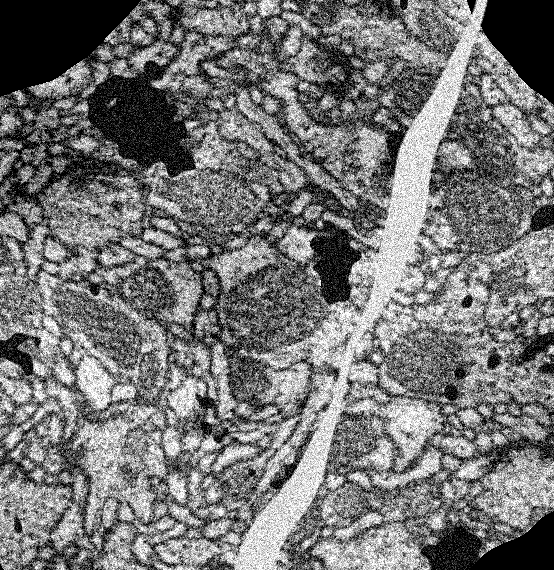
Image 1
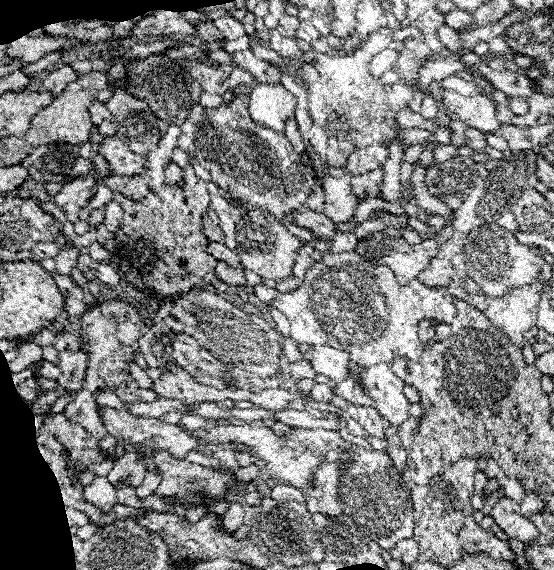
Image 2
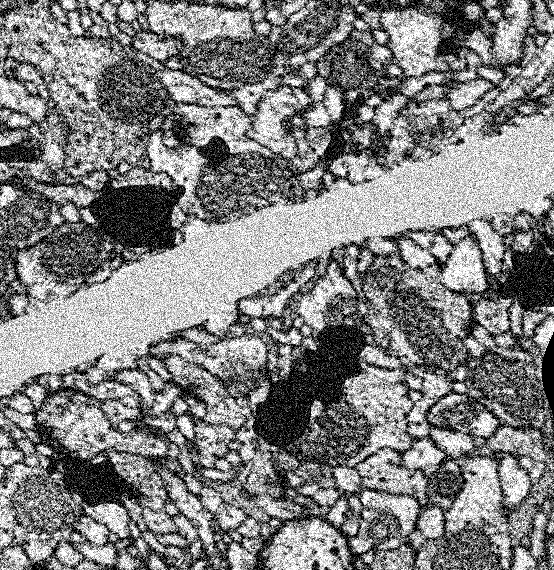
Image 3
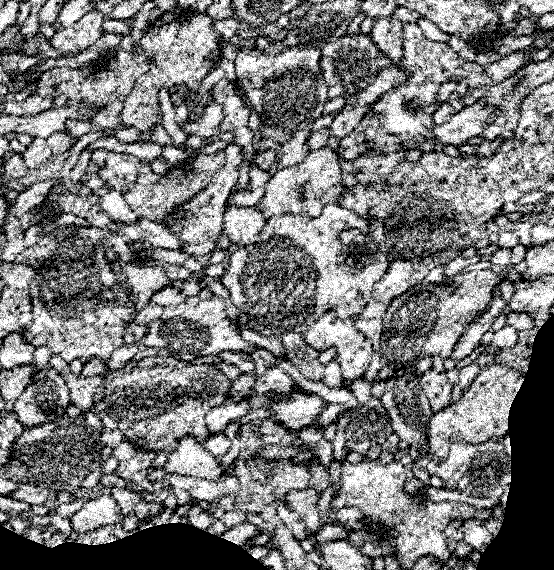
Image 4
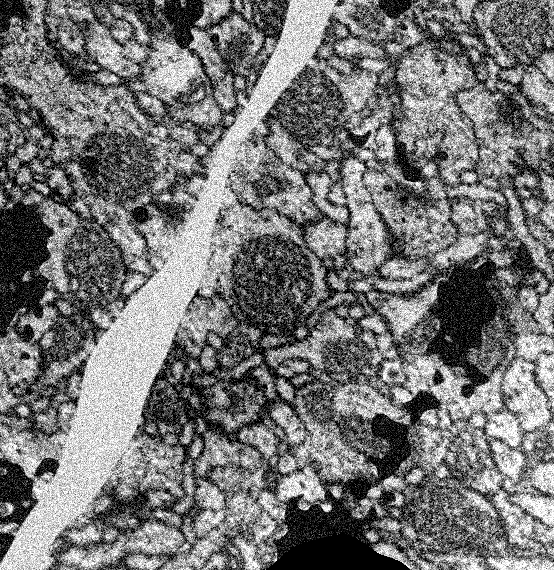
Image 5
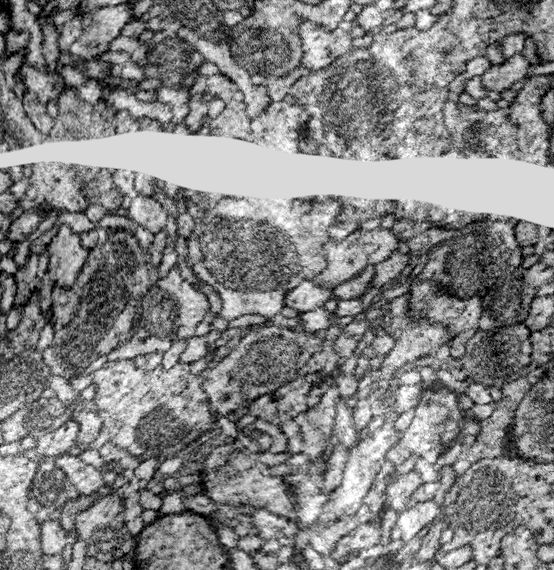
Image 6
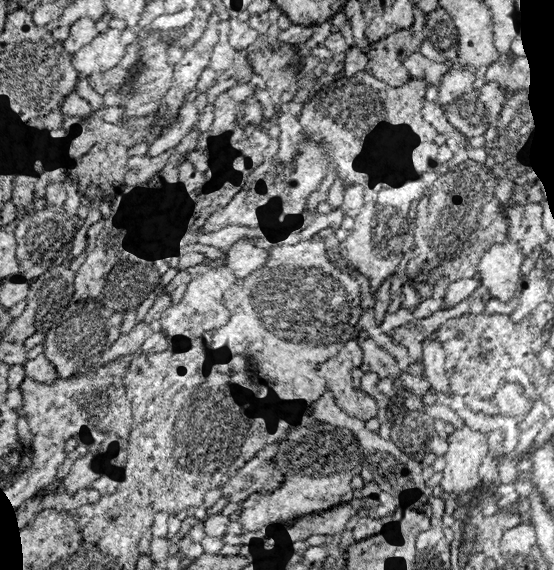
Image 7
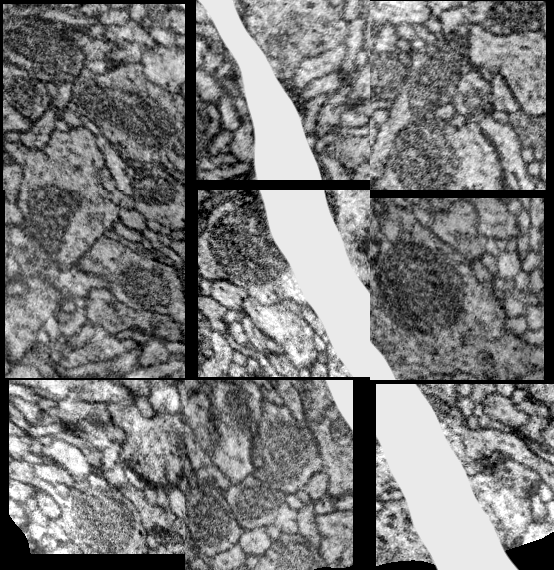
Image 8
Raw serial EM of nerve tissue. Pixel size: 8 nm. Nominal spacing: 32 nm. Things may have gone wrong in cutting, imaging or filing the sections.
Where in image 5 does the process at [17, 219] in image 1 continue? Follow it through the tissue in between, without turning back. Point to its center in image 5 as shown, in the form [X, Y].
[512, 463]

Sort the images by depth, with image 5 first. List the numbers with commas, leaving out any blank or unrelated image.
5, 4, 3, 7, 8, 6, 2, 1

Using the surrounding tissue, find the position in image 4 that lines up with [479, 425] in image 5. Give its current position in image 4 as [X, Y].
[43, 358]

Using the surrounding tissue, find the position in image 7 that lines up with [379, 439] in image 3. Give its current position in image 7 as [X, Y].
[395, 95]

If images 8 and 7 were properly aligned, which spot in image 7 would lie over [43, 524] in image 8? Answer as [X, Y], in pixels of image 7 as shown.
[30, 3]

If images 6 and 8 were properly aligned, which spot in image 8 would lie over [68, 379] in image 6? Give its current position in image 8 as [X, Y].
[70, 103]

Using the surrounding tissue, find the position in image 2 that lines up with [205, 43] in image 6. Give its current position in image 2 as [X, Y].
[473, 203]

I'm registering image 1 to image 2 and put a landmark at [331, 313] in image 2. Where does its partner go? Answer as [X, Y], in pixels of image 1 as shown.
[264, 287]

